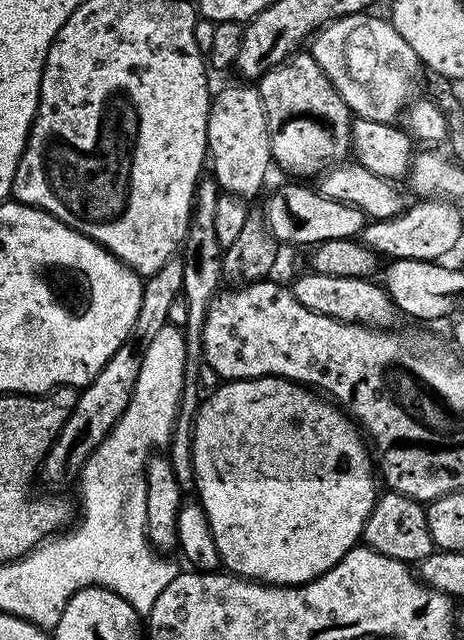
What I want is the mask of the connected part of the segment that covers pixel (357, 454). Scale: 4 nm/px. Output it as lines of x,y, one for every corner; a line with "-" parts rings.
285,378
225,381
209,398
205,397
201,401
196,416
196,427
192,432
192,459
196,473
194,490
195,493
200,493
198,501
208,517
221,567
227,573
235,574
237,578
246,578
269,586
301,586
330,572
330,568
334,568
334,564
338,564
338,560
342,560
342,556
346,556
346,552
350,552
353,546
361,541
364,525
378,497
378,489
376,490
378,474
374,469
374,458
366,445
366,438
360,427
344,413
339,405
318,396
317,391
301,386
298,382
287,382

